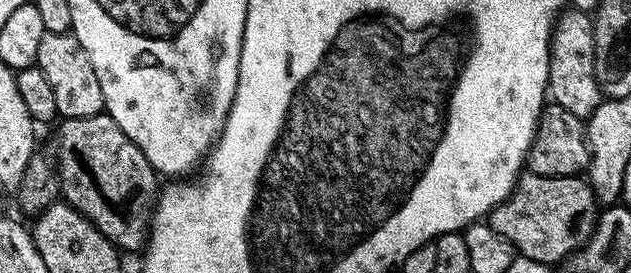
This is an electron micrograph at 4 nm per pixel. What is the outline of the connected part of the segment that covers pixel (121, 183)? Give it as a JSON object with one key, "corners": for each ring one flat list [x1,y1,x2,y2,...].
{"corners":[[107,112,86,119,70,117,61,120,59,125,54,160,60,179,60,197,94,223,117,250,143,250,158,196,158,174,144,152]]}

